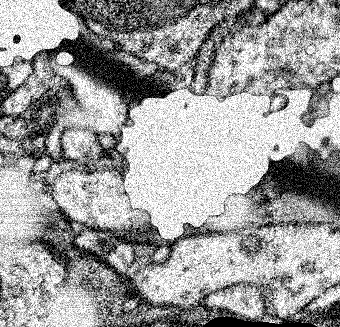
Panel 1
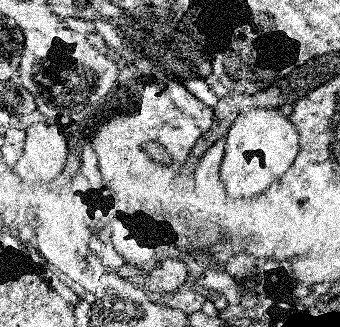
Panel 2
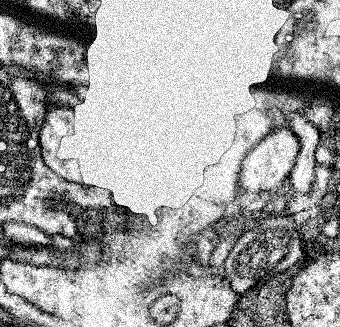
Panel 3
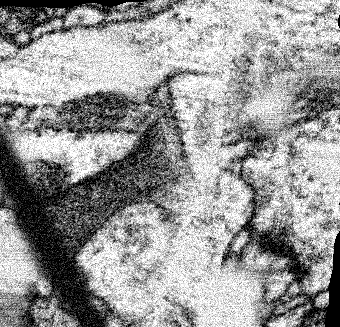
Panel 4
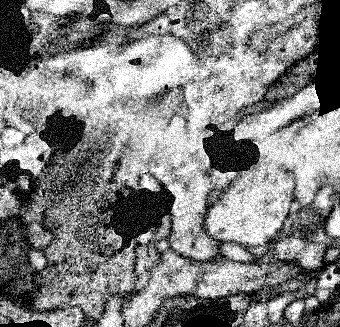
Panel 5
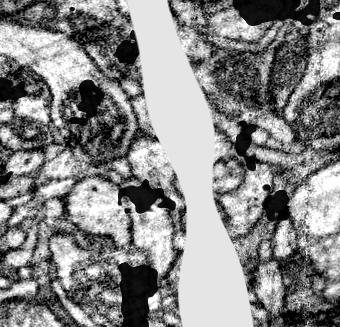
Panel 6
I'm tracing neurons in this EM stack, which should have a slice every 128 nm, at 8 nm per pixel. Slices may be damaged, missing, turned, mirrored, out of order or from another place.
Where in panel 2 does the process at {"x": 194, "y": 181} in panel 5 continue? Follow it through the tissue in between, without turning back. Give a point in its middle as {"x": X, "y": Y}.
{"x": 126, "y": 143}

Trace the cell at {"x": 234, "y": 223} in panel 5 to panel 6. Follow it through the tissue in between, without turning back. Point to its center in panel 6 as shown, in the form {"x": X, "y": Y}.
{"x": 326, "y": 202}

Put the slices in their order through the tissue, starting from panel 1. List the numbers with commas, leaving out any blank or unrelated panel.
1, 3, 6, 2, 4, 5

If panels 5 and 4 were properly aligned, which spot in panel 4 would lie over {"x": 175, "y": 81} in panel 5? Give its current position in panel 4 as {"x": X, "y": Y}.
{"x": 179, "y": 165}

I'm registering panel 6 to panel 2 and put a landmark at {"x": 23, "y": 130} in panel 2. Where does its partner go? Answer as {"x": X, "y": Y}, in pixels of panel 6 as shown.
{"x": 63, "y": 180}

